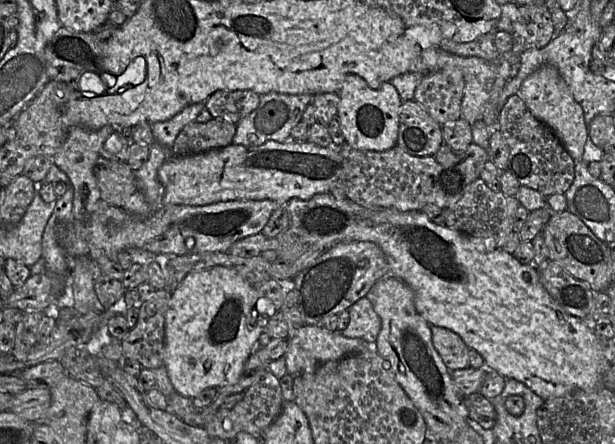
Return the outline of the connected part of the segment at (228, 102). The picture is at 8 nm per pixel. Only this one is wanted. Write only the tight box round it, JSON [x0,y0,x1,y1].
[204,90,260,124]

